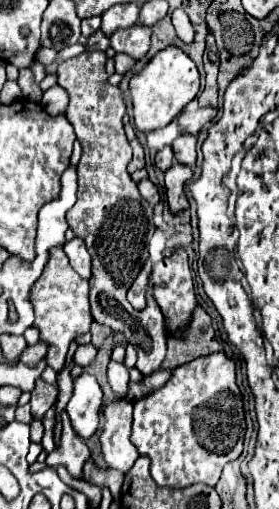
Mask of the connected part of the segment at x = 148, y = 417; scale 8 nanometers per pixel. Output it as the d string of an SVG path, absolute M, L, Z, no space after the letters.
M222 351L184 363L172 373L172 379L164 387L144 399L138 399L134 403L134 425L130 439L140 455L150 457L150 475L160 487L188 487L194 483L216 485L222 467L240 457L244 431L246 419L242 395L236 385L236 363Z

